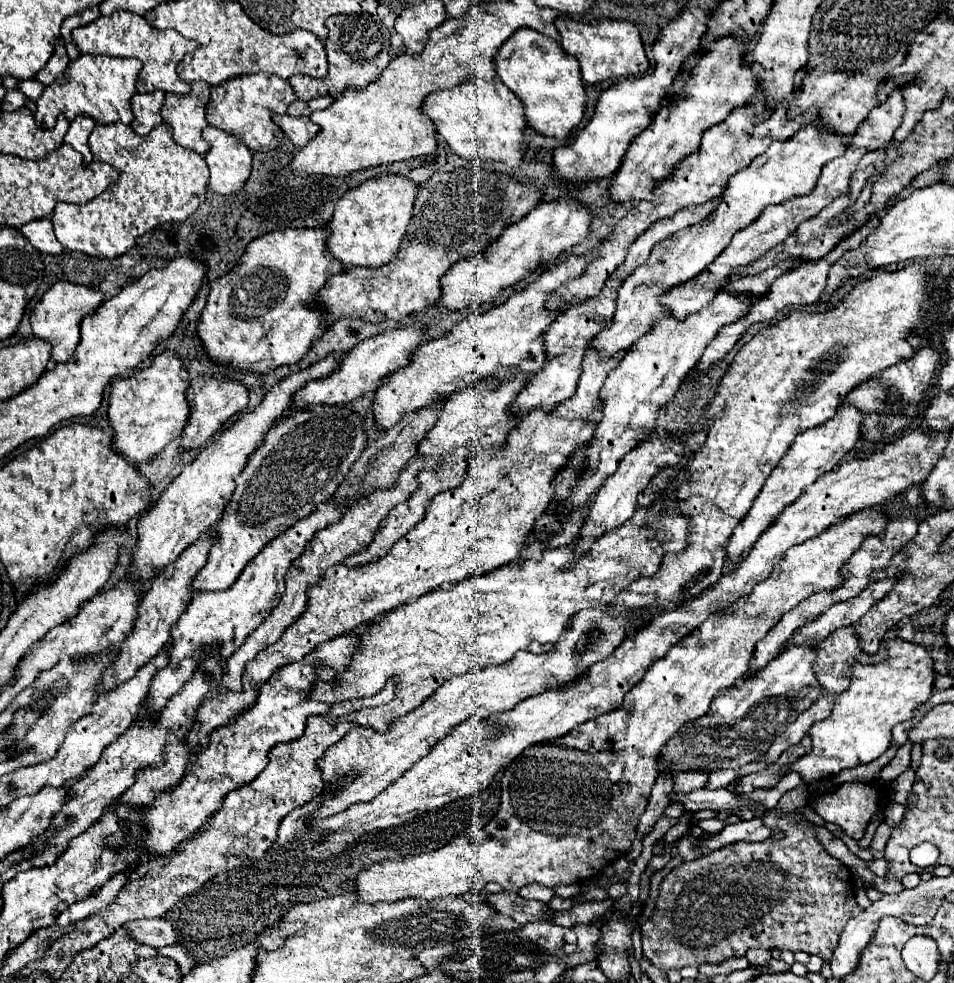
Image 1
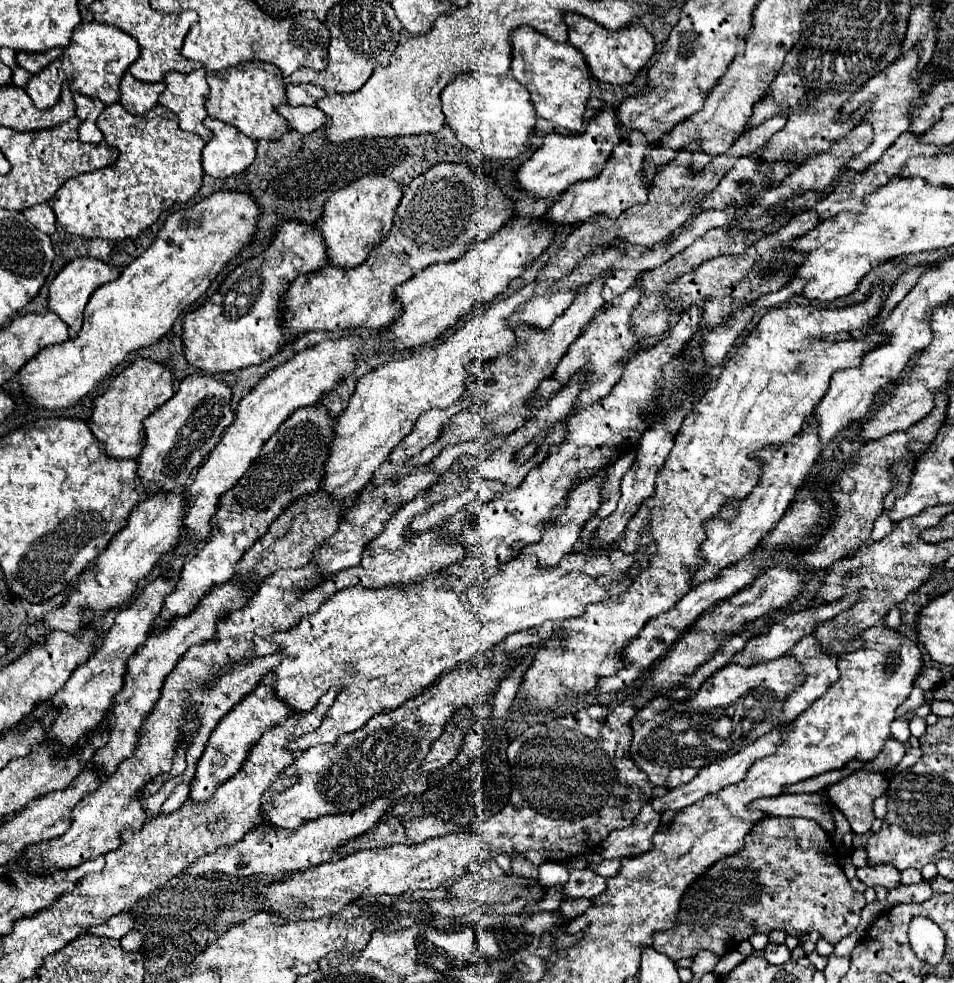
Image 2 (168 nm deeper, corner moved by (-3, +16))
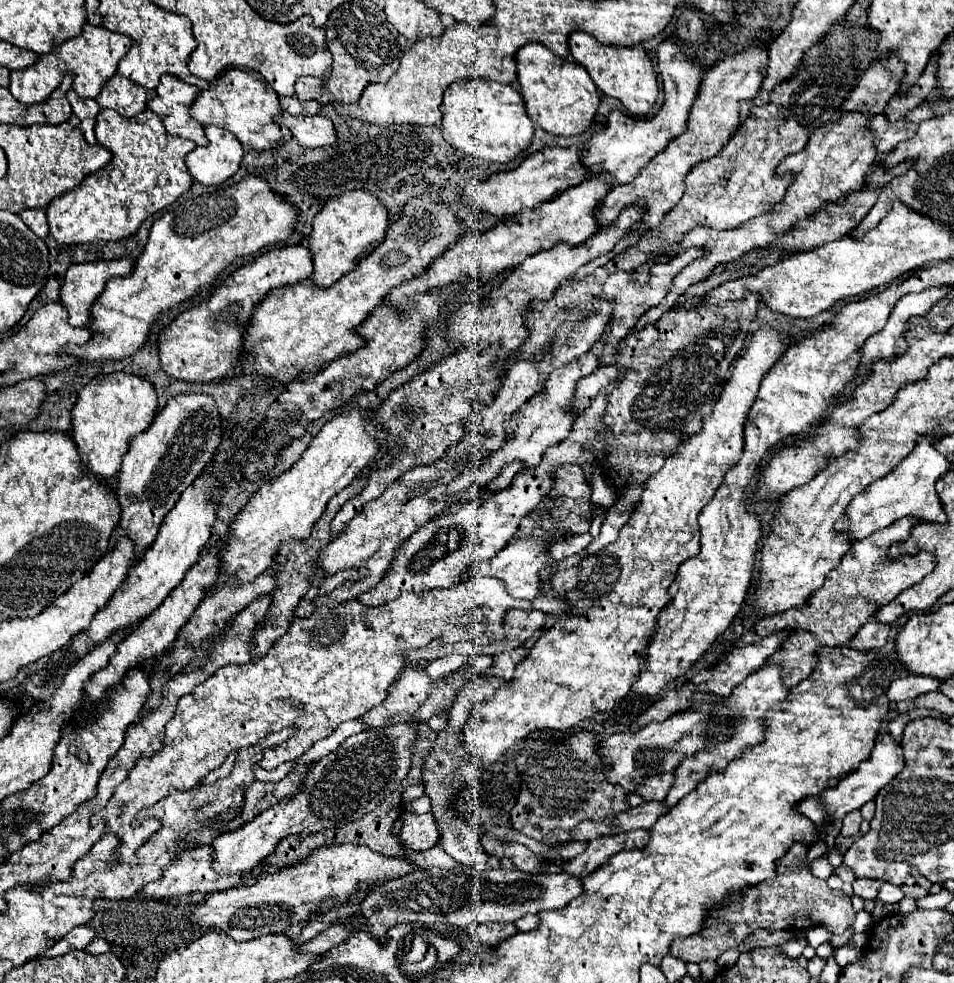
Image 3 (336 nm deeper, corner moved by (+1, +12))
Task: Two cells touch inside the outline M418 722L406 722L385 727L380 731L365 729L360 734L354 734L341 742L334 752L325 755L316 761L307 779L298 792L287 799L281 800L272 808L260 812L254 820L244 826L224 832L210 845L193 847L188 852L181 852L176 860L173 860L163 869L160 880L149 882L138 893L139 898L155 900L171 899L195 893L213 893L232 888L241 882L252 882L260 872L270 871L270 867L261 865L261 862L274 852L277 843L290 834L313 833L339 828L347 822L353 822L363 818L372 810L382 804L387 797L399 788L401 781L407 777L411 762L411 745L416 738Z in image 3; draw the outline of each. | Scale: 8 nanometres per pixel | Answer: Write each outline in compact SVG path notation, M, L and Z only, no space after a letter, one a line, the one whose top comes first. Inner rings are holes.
M406 722L380 731L365 729L346 738L337 750L316 761L295 795L260 812L254 820L237 830L224 832L215 839L210 844L212 868L220 875L248 875L274 852L277 843L285 836L339 828L376 810L407 777L417 726L418 722Z
M211 845L193 847L188 852L181 852L176 860L173 860L165 869L163 869L160 880L149 882L138 893L139 898L148 898L155 900L171 899L195 893L213 893L222 891L226 888L232 888L241 882L252 882L260 872L270 871L270 867L263 865L257 866L255 870L249 872L248 875L220 875L212 868L212 848Z

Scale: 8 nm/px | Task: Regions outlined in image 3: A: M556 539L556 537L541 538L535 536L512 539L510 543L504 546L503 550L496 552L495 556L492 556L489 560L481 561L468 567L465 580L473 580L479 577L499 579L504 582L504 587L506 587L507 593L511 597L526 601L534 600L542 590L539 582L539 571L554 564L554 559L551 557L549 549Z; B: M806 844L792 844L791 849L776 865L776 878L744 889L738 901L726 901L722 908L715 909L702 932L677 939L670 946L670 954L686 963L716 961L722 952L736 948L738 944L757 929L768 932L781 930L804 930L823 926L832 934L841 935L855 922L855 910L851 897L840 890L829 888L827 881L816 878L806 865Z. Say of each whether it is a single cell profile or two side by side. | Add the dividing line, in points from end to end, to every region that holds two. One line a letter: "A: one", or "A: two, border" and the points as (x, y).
A: one
B: one

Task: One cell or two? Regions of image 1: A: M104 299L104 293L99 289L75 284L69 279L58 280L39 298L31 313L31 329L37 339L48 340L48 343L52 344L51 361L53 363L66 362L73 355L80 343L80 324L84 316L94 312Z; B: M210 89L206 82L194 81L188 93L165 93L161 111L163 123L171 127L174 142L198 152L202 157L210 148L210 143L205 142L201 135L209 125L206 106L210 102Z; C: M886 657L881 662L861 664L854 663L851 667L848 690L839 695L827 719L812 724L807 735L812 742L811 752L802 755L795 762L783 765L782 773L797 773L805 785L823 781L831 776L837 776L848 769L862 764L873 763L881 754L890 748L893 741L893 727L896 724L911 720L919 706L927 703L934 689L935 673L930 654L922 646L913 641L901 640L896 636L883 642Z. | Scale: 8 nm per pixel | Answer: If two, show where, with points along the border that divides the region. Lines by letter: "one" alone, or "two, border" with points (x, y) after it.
A: one
B: one
C: one

